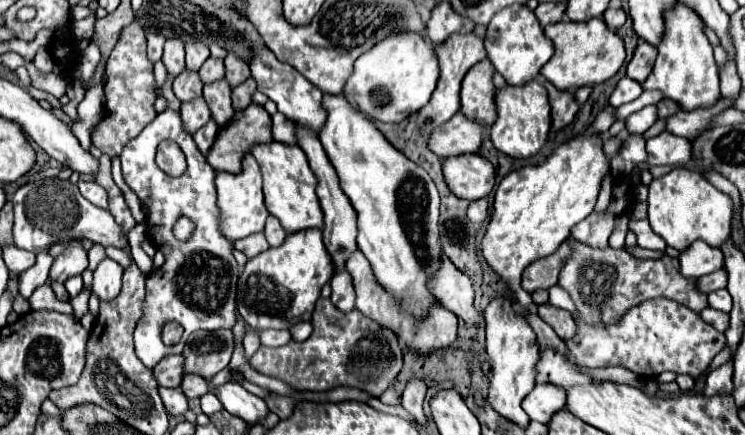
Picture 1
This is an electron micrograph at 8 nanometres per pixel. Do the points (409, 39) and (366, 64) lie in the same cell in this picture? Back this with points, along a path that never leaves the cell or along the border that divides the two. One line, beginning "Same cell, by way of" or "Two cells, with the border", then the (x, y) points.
Same cell, by way of (389, 63)

